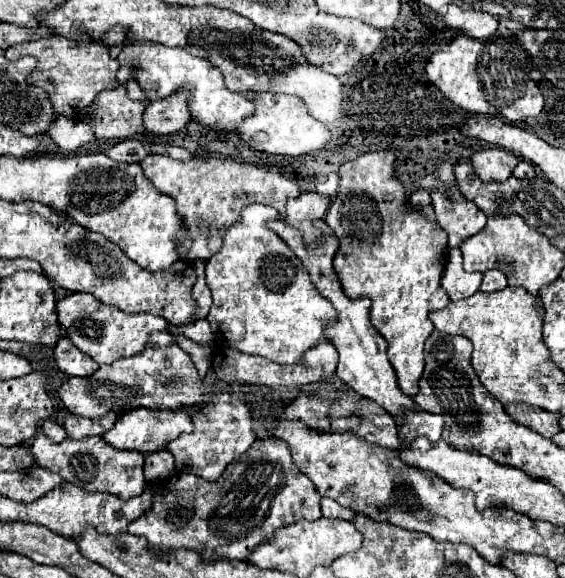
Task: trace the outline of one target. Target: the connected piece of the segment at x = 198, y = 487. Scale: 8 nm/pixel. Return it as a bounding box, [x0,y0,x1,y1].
[128,440,320,560]

